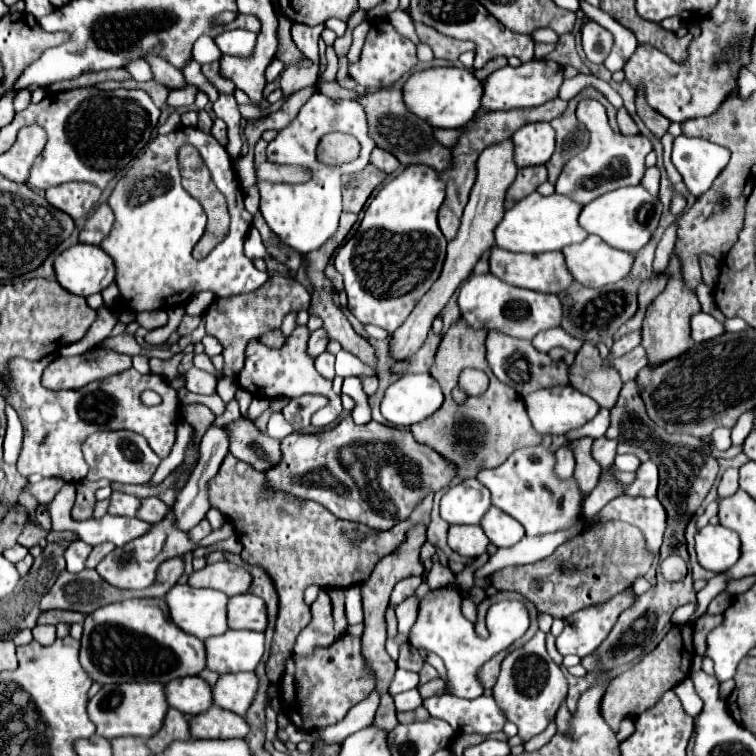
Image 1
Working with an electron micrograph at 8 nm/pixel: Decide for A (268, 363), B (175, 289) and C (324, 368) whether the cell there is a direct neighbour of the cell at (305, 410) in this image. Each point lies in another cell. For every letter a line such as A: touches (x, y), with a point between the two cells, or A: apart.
A: touches (314, 393)
B: apart
C: apart

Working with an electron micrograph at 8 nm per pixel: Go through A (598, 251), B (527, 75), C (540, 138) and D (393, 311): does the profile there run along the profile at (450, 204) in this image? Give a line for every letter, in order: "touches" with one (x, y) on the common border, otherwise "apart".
A: apart
B: touches (524, 107)
C: touches (528, 123)
D: touches (440, 205)

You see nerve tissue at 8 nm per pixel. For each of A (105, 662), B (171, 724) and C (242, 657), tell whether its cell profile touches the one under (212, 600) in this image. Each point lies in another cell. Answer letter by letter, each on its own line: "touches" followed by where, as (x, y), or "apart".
A: touches (178, 625)
B: apart
C: touches (215, 635)

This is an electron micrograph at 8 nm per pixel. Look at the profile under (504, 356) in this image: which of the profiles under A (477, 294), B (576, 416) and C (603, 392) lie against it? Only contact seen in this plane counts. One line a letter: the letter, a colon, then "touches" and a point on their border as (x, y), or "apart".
A: touches (509, 335)
B: touches (545, 388)
C: touches (568, 374)

